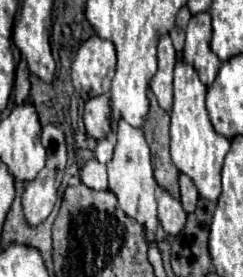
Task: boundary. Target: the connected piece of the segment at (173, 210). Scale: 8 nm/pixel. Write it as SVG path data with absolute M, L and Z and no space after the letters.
M160 190L160 196L158 196L158 220L164 232L170 236L176 236L186 224L186 212L182 204L164 190Z

